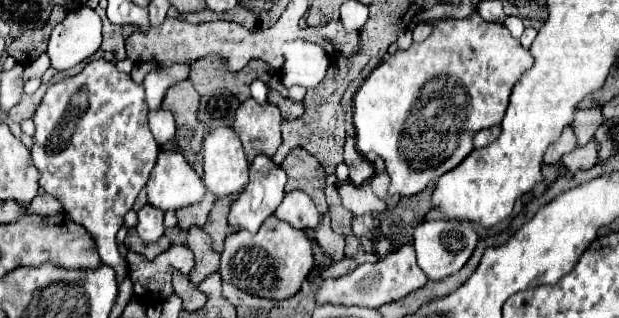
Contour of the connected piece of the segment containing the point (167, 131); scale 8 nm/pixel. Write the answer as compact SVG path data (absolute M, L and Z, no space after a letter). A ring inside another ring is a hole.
M151 110L149 112L149 128L157 140L159 146L163 146L165 142L169 142L175 136L175 120L173 114L169 110Z

